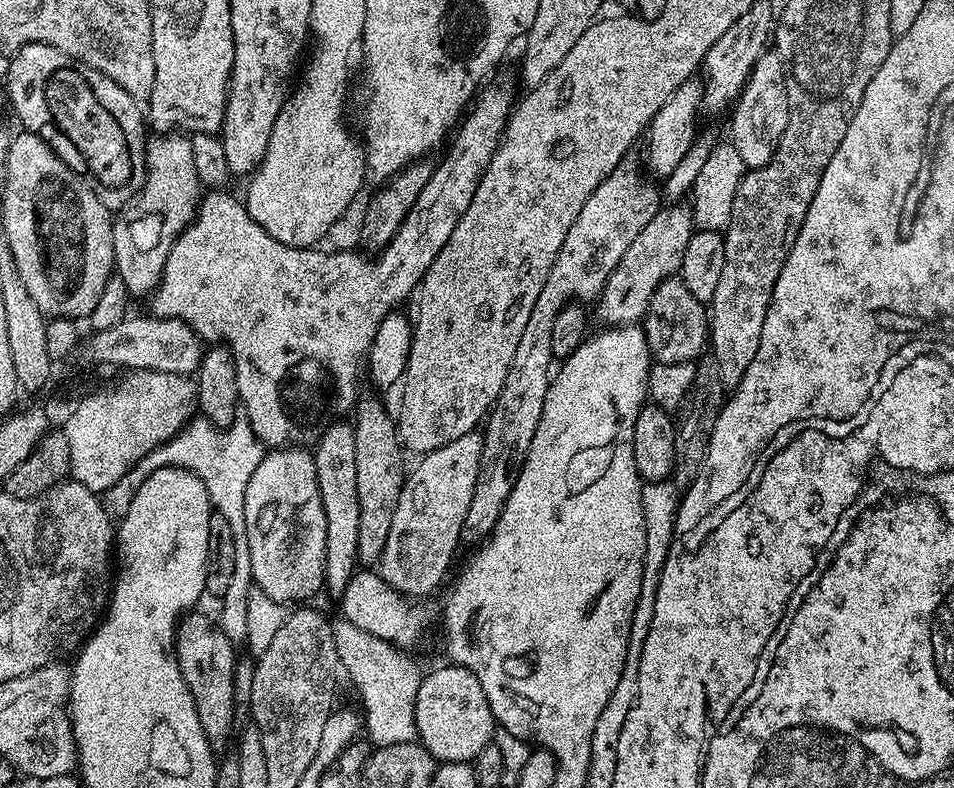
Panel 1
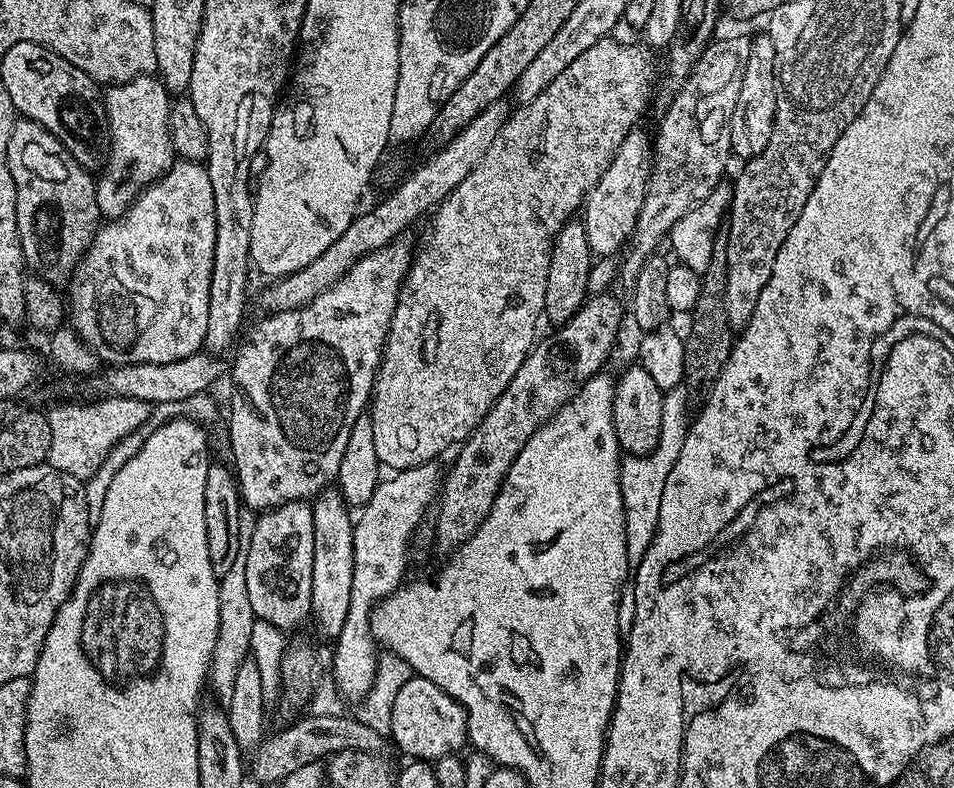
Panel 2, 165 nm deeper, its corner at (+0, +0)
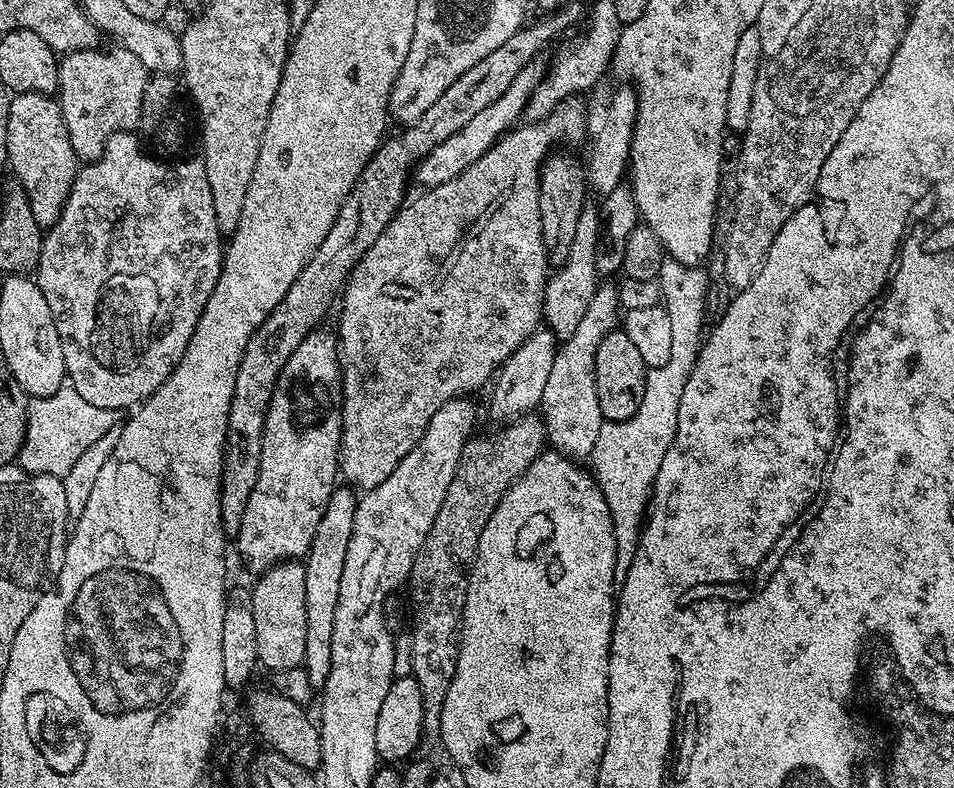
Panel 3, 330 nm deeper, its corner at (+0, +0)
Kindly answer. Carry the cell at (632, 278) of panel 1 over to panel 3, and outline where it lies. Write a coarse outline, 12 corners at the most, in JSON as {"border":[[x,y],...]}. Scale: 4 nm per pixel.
{"border":[[529,414],[469,439],[416,551],[417,757],[443,753],[460,619],[502,494],[546,448]]}

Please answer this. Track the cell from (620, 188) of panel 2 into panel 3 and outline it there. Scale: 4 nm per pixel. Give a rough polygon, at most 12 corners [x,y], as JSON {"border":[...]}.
{"border":[[586,206],[574,246],[544,285],[543,323],[563,342],[598,287],[600,213]]}

